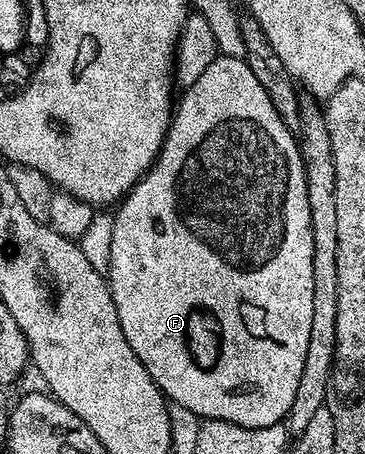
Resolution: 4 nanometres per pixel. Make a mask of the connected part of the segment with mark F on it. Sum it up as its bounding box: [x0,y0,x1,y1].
[105,54,313,428]

